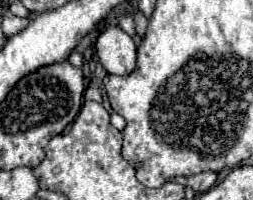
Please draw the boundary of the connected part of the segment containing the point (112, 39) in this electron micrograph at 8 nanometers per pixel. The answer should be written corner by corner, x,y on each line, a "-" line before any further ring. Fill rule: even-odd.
117,25
107,27
97,37
95,51
97,51
97,57
107,73
125,75
125,73
131,73
135,69
137,49
135,49
133,37
129,37

